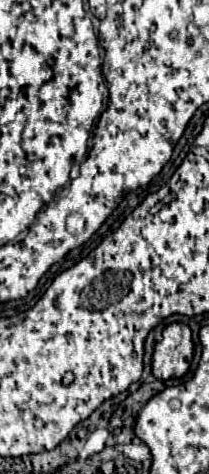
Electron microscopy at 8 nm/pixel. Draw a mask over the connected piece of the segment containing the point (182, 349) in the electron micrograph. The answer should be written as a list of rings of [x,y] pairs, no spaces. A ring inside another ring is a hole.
[[[171,323],[163,329],[161,341],[153,347],[151,371],[157,379],[183,377],[193,359],[191,329],[185,323]]]

